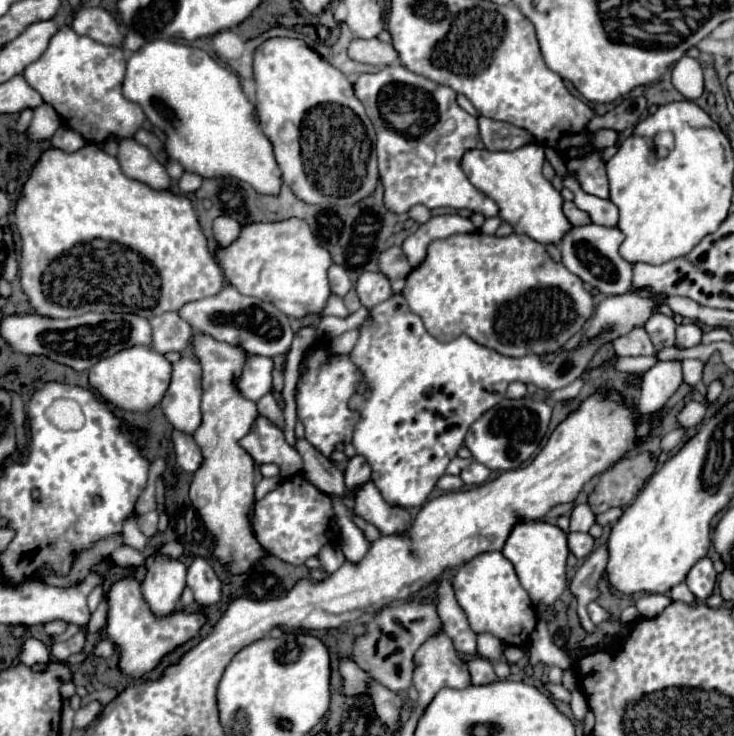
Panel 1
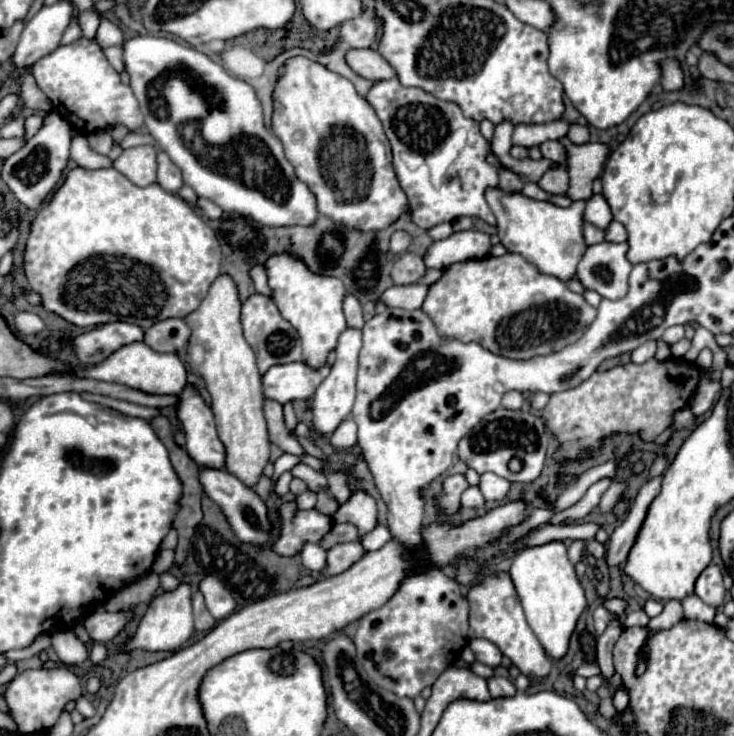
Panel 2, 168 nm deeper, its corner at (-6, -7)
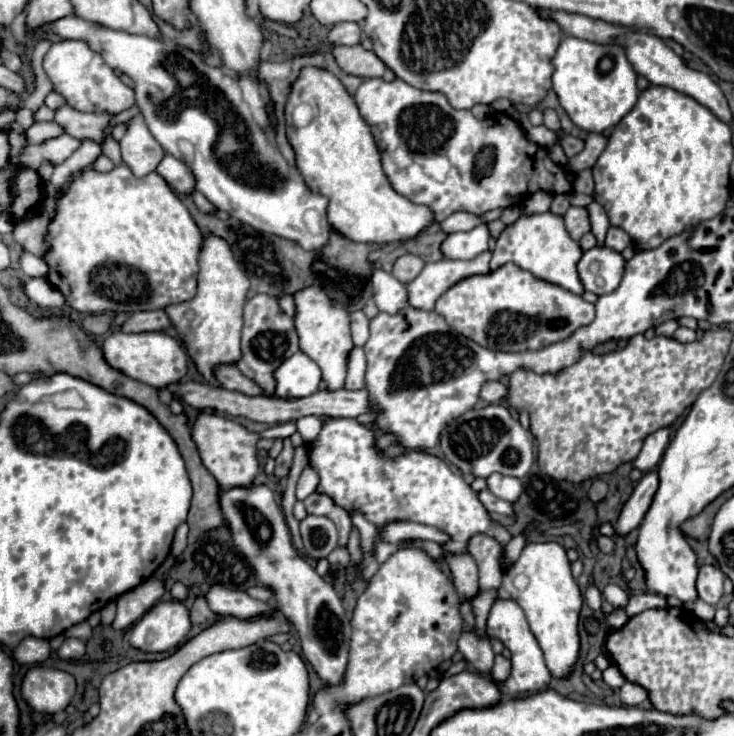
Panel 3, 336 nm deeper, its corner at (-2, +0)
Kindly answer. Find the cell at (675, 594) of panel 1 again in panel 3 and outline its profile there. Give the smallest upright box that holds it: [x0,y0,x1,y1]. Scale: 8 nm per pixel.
[686,600,716,620]

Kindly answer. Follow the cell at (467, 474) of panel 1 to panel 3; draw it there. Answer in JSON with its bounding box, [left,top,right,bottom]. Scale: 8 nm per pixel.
[488,474,522,502]

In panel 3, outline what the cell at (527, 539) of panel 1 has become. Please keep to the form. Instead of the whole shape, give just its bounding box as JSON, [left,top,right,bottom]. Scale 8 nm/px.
[498,542,582,678]

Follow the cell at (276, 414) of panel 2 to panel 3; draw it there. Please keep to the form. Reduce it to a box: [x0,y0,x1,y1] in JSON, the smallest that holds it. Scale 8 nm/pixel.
[214,364,262,396]

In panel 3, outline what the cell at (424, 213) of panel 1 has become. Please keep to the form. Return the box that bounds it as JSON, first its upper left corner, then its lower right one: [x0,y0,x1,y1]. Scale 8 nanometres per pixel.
[440,210,502,234]

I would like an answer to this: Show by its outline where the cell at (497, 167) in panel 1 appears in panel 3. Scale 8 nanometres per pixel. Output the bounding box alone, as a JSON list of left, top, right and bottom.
[490,212,584,294]

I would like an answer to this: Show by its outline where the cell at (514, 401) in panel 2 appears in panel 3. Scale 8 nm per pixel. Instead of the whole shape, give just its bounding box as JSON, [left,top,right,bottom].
[480,380,508,404]

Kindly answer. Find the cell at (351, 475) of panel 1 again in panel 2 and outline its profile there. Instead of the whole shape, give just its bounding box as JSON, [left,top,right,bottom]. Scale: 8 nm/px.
[334,489,376,535]

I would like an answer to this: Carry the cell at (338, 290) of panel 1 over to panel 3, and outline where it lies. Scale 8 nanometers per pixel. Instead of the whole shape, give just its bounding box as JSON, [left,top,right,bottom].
[350,312,368,346]

